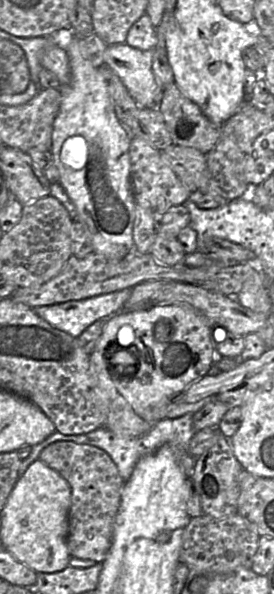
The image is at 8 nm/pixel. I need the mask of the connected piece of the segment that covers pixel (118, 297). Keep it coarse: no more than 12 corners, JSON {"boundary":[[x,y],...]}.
{"boundary":[[126,288],[32,309],[52,327],[78,337],[120,312]]}

